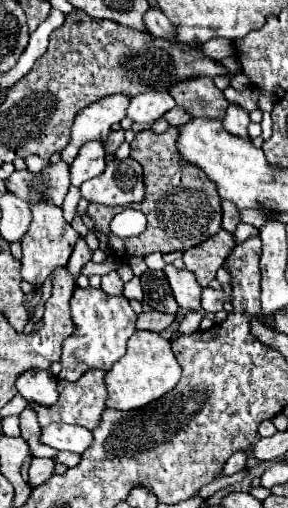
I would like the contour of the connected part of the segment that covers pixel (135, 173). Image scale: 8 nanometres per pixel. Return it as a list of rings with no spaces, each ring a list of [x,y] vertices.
[[[132,157],[112,161],[104,173],[80,185],[82,199],[98,205],[132,205],[144,201],[144,171]]]

